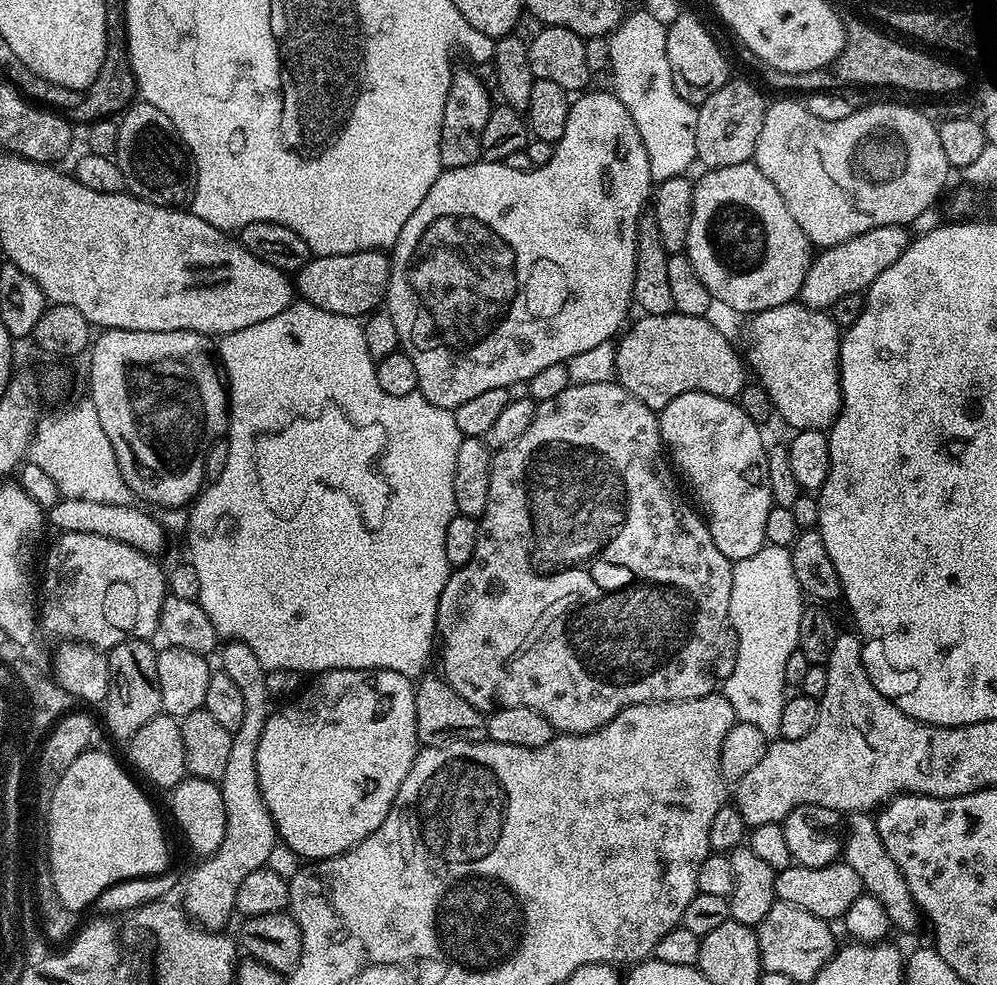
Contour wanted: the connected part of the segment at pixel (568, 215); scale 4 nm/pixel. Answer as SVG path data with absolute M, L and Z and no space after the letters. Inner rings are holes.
M585 91L571 101L566 134L556 141L550 162L534 166L528 172L514 170L507 162L485 159L481 159L479 164L443 169L434 186L430 186L426 198L422 198L418 210L414 210L406 226L402 226L402 234L398 234L396 243L391 246L392 265L386 310L390 318L394 318L400 348L408 355L410 362L414 362L414 370L418 370L419 393L434 406L455 410L462 406L462 402L486 390L507 388L519 380L529 381L548 366L563 364L574 355L611 341L625 327L629 319L628 307L631 309L634 304L632 291L638 226L653 195L654 181L650 174L650 158L646 158L646 146L642 146L642 134L638 134L638 126L634 126L630 110L622 106L615 91L592 91Z

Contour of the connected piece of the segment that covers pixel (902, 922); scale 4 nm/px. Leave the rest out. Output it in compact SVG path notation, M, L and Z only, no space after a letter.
M850 812L847 813L848 833L842 836L842 860L858 873L858 878L863 891L867 895L878 898L882 906L886 906L886 914L890 918L893 929L901 928L904 932L912 932L916 923L921 923L922 917L917 908L914 898L910 894L910 886L906 886L906 878L902 870L886 854L886 846L882 846L882 838L878 838L876 829L876 818L872 812Z

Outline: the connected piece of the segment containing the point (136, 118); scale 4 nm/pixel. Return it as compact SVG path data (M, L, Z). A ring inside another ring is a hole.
M143 102L131 105L119 117L118 146L115 161L122 170L125 189L158 206L183 209L189 203L196 189L196 164L192 160L192 151L182 142L174 122L158 110Z

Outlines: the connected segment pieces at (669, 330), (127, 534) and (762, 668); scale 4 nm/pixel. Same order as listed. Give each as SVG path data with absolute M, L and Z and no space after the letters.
M675 310L666 316L644 314L639 318L641 320L634 321L633 319L627 325L626 331L619 337L620 342L618 340L615 345L615 379L623 388L630 390L630 394L634 394L638 402L642 402L647 408L659 410L665 408L674 398L678 398L678 394L687 392L714 394L718 398L727 400L736 400L739 397L746 383L745 361L741 353L740 356L736 353L735 346L711 324L711 319L703 316L684 316Z
M65 496L47 509L46 520L49 525L56 527L57 533L69 532L70 534L102 534L102 538L110 538L114 542L126 542L134 550L144 556L159 557L164 543L170 539L163 523L156 520L143 507L132 508L131 503L107 504L106 502L89 502L86 498L70 498Z
M765 543L758 554L750 554L750 558L742 558L733 563L728 619L731 631L732 628L736 631L736 661L732 664L732 673L724 680L722 695L728 699L730 706L734 706L737 721L750 722L750 726L762 730L762 734L770 738L779 737L780 734L782 706L786 699L784 671L790 654L798 650L798 622L805 607L798 578L794 578L794 565L790 563L788 549Z

